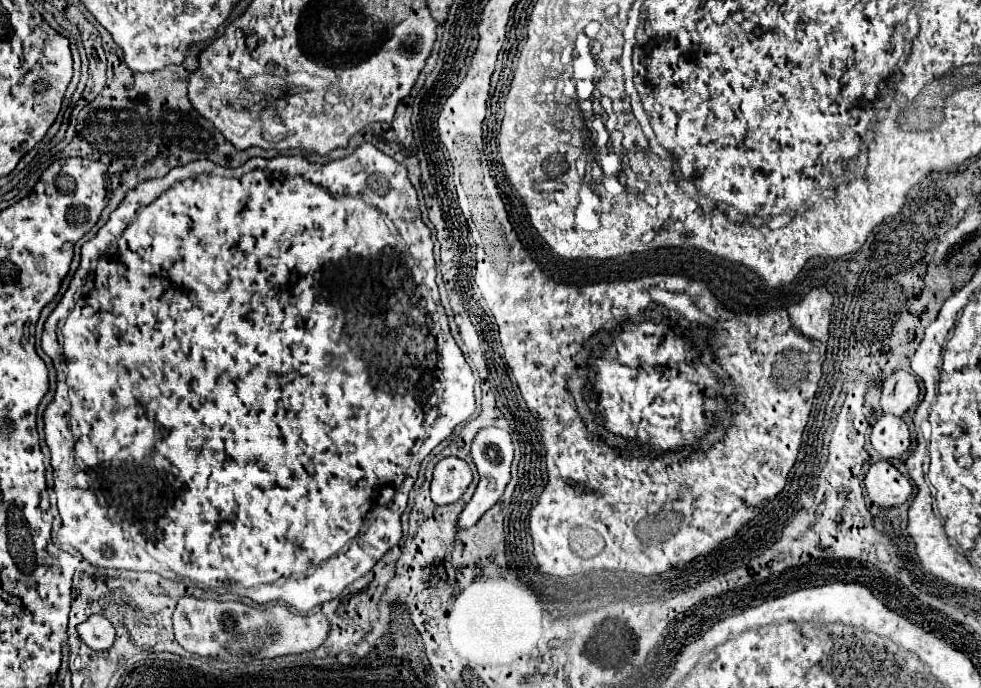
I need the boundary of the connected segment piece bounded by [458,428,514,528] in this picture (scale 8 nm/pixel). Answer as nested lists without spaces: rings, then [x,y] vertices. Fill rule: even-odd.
[[[482,428],[472,442],[472,458],[474,458],[474,464],[478,468],[480,482],[478,482],[478,488],[476,488],[472,500],[466,504],[466,508],[462,510],[462,514],[458,518],[460,528],[474,526],[480,520],[480,516],[502,498],[504,488],[510,482],[510,464],[514,458],[514,446],[512,446],[510,434],[502,428]]]

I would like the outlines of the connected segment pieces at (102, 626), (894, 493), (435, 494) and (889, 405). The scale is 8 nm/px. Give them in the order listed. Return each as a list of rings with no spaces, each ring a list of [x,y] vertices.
[[[94,614],[86,622],[82,622],[78,626],[78,634],[80,634],[82,642],[96,652],[108,650],[114,644],[114,638],[116,638],[114,626],[102,614]]]
[[[874,462],[864,476],[866,498],[882,508],[900,506],[912,494],[912,484],[888,462]]]
[[[456,456],[442,458],[434,468],[434,480],[430,484],[432,500],[440,506],[452,504],[460,500],[470,482],[472,482],[472,470],[466,460]]]
[[[896,370],[882,386],[882,410],[902,416],[918,402],[918,382],[906,370]]]

